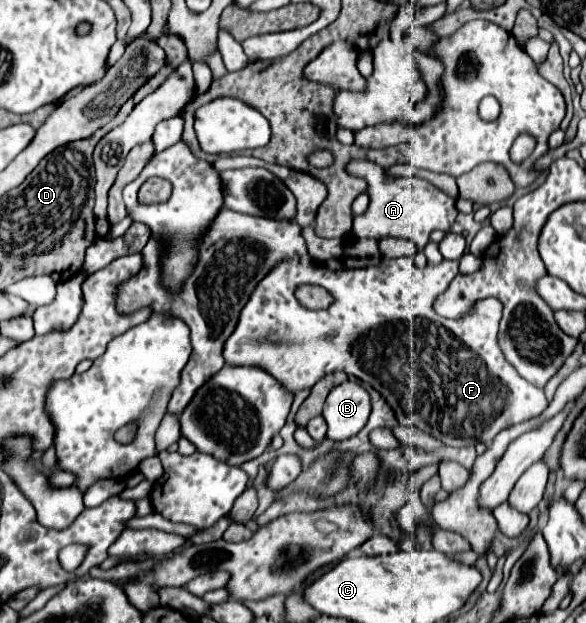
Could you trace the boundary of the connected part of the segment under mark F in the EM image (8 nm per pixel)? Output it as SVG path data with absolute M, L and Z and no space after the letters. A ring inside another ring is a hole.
M309 255L301 257L301 259L283 259L279 261L255 287L255 291L251 293L247 305L243 307L241 311L241 317L239 317L239 323L233 331L233 335L227 339L225 343L225 349L223 349L223 357L227 361L227 365L247 365L247 367L261 367L263 371L267 371L269 375L273 375L283 387L287 387L287 391L291 391L293 395L297 395L299 391L303 389L311 389L321 377L325 377L327 373L333 373L333 371L345 371L347 375L355 375L357 379L369 383L373 389L377 389L385 401L391 405L391 409L395 411L397 419L401 425L415 425L419 427L421 431L427 431L429 435L441 439L445 445L449 447L465 447L465 445L475 445L475 443L491 443L493 437L505 429L505 427L511 427L515 423L521 423L525 419L531 419L539 413L545 411L547 407L547 399L545 399L545 393L541 389L537 389L535 385L531 385L529 381L525 381L503 357L503 353L499 351L499 345L497 345L497 327L499 327L499 319L501 319L501 301L489 297L489 299L483 299L483 301L477 301L461 319L447 319L447 317L441 317L435 313L433 309L433 303L437 301L437 297L441 293L445 293L445 289L449 287L449 283L453 281L453 277L459 274L459 260L443 260L439 265L433 265L433 267L425 267L425 269L417 269L415 263L409 259L409 257L399 257L399 259L387 259L387 257L369 257L369 259L355 259L355 257L339 257L339 259L329 259L327 263L317 263L313 259L309 259ZM299 281L303 283L311 283L311 285L321 285L325 287L331 295L335 295L335 303L327 309L321 309L321 311L309 311L305 309L293 295L295 287L299 285Z

